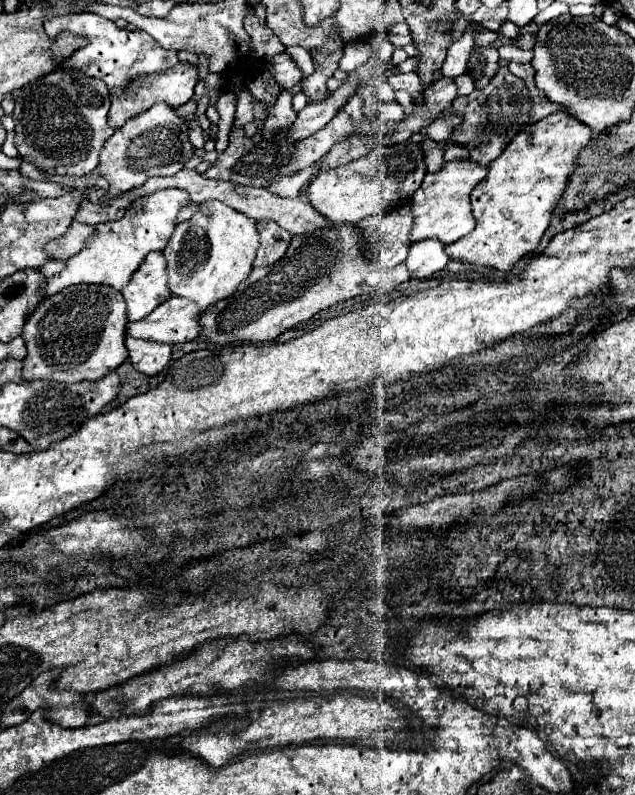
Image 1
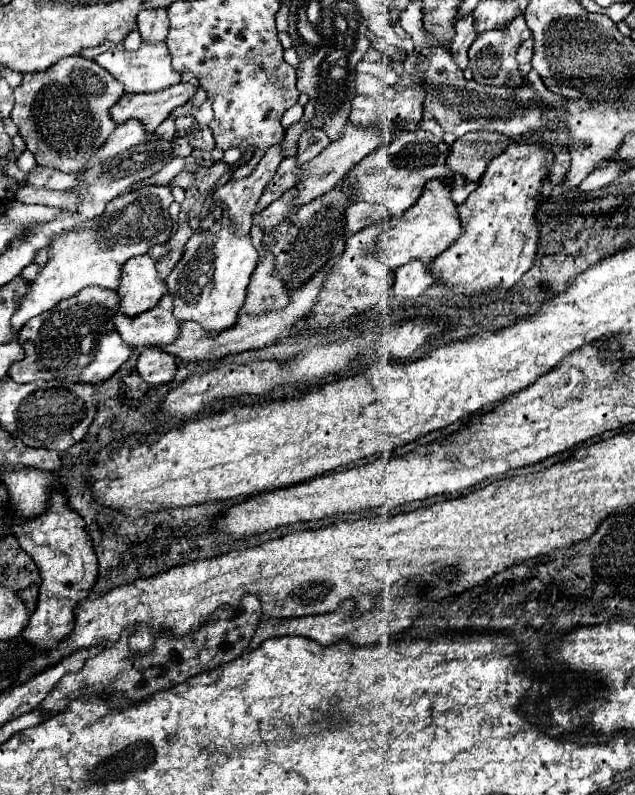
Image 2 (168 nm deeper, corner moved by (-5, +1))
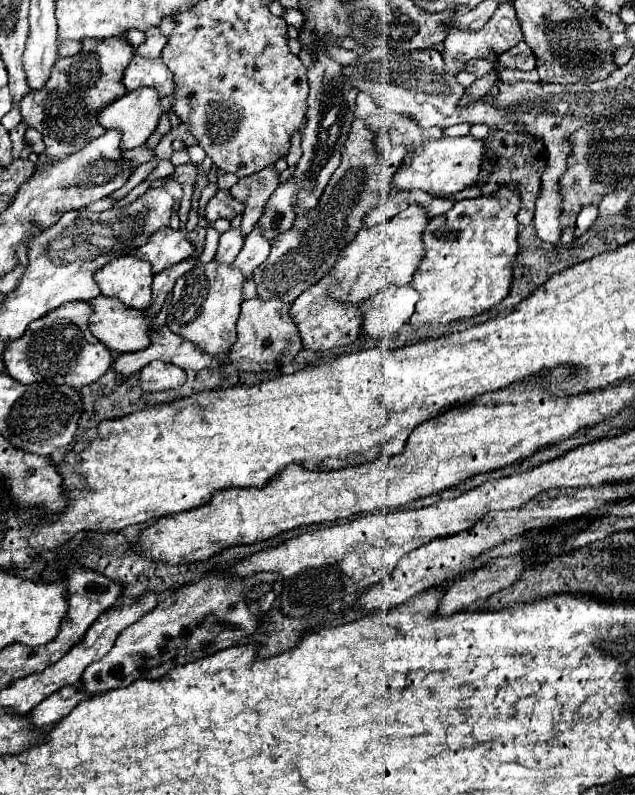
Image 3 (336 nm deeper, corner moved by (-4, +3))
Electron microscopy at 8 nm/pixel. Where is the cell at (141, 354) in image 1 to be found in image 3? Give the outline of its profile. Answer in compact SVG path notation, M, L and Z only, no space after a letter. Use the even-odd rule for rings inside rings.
M150 362L144 366L140 372L140 388L144 392L160 392L160 390L170 390L170 388L180 388L186 382L186 372L180 370L178 366L166 364L166 362Z

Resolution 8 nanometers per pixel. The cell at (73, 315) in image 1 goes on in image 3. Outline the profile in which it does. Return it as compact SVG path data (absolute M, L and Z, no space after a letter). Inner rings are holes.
M76 300L62 304L58 310L52 310L50 314L34 320L24 336L10 342L4 350L4 366L8 376L22 384L50 382L66 384L76 390L100 380L112 366L114 356L112 350L90 332L90 314L90 302Z

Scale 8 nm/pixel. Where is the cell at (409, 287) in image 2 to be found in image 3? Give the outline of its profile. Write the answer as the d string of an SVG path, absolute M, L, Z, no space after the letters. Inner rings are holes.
M410 284L386 286L362 304L362 312L366 312L364 332L374 340L390 340L414 314L418 298L420 294Z

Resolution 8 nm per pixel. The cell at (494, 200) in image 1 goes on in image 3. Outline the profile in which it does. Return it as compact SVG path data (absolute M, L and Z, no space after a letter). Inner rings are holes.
M500 186L490 196L470 198L456 202L448 212L434 216L430 224L424 230L424 242L426 242L426 258L422 258L422 266L414 272L412 286L420 292L420 300L416 304L416 312L412 314L410 322L412 326L436 326L436 324L448 324L452 320L470 318L476 314L482 314L484 310L496 306L502 302L512 284L514 276L514 262L518 256L518 220L516 214L520 210L522 194L516 188Z

